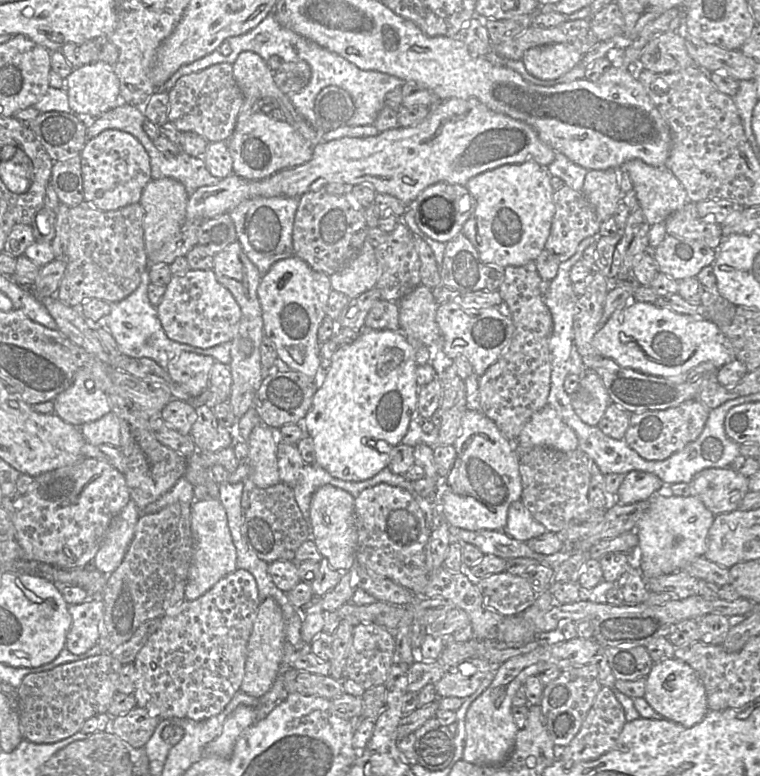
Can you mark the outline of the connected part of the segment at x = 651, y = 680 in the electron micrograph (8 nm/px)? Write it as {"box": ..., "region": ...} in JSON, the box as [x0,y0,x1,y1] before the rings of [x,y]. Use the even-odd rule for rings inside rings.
{"box":[643,657,709,727],"region":[[[676,657],[653,664],[646,677],[646,690],[643,697],[665,719],[686,727],[699,723],[709,711],[706,690],[698,675],[690,665]]]}

